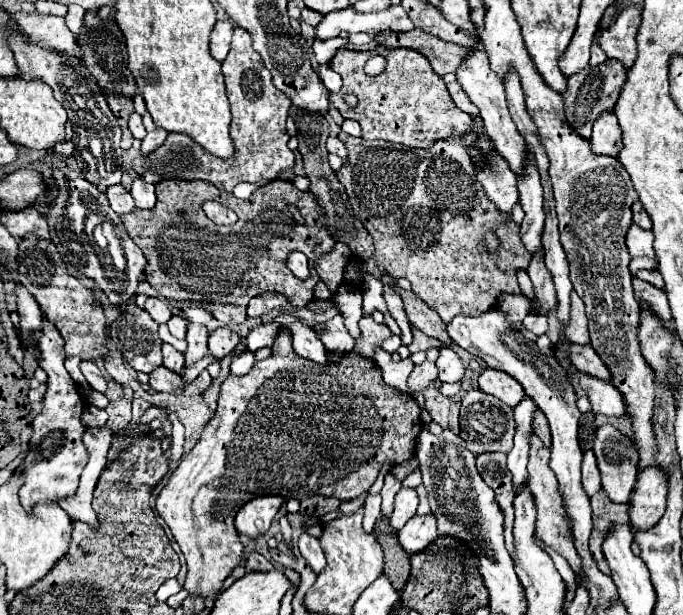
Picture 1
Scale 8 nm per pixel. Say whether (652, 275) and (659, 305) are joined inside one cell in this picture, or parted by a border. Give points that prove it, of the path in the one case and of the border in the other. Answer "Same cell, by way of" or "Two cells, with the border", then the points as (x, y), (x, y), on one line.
Two cells, with the border (635, 276), (637, 276), (639, 279), (642, 279), (643, 281), (646, 281), (647, 283), (652, 283), (657, 287), (664, 288)

